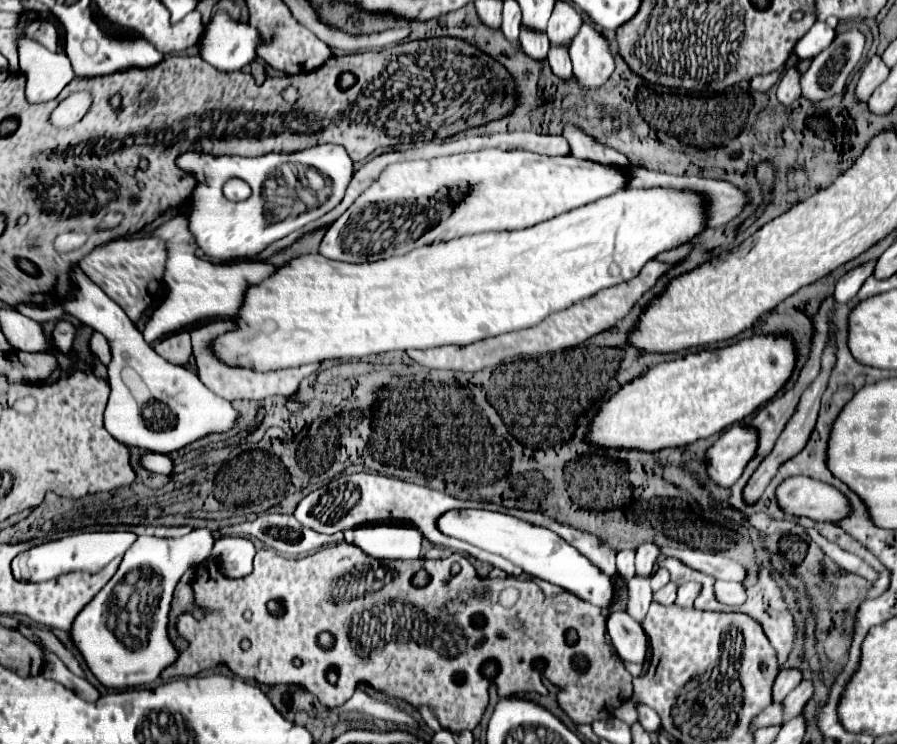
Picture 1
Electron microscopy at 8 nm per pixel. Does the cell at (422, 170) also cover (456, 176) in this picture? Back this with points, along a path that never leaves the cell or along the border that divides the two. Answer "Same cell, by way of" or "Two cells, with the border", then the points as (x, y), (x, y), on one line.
Same cell, by way of (422, 172)

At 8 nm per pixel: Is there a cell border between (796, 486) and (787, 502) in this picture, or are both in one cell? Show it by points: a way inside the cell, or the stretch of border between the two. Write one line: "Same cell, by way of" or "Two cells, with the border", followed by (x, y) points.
Same cell, by way of (783, 493)

